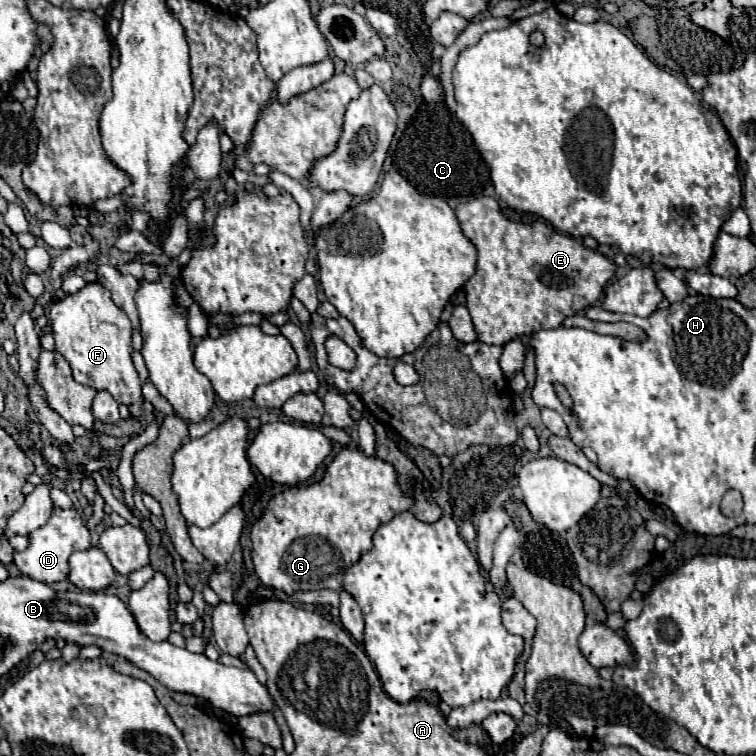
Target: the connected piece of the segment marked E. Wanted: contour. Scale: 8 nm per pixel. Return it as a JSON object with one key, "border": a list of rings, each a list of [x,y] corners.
{"border":[[[479,197],[461,203],[455,209],[455,213],[463,233],[479,249],[477,271],[465,283],[465,291],[467,291],[467,309],[473,317],[473,325],[479,335],[479,341],[483,343],[505,345],[515,337],[531,335],[541,329],[557,329],[565,317],[571,317],[591,307],[591,303],[599,299],[603,287],[615,273],[615,265],[605,255],[585,247],[581,241],[565,233],[559,233],[557,229],[553,229],[543,221],[535,221],[533,225],[523,225],[505,219],[493,197]]]}

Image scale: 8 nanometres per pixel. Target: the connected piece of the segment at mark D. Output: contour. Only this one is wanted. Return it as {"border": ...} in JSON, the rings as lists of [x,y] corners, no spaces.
{"border":[[[53,509],[49,521],[31,533],[31,543],[23,553],[15,553],[13,563],[17,569],[37,581],[43,583],[55,583],[65,581],[69,575],[69,555],[73,551],[85,551],[91,547],[91,533],[85,527],[81,515],[75,509]]]}

